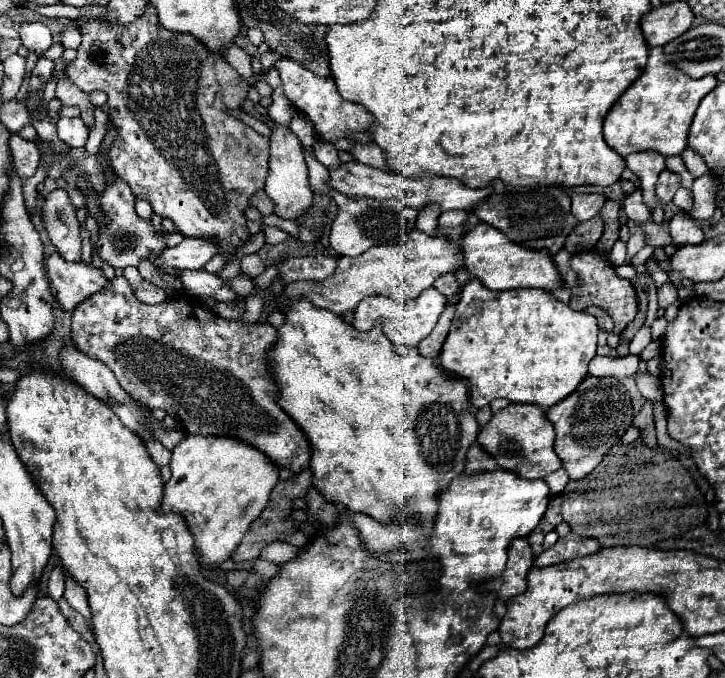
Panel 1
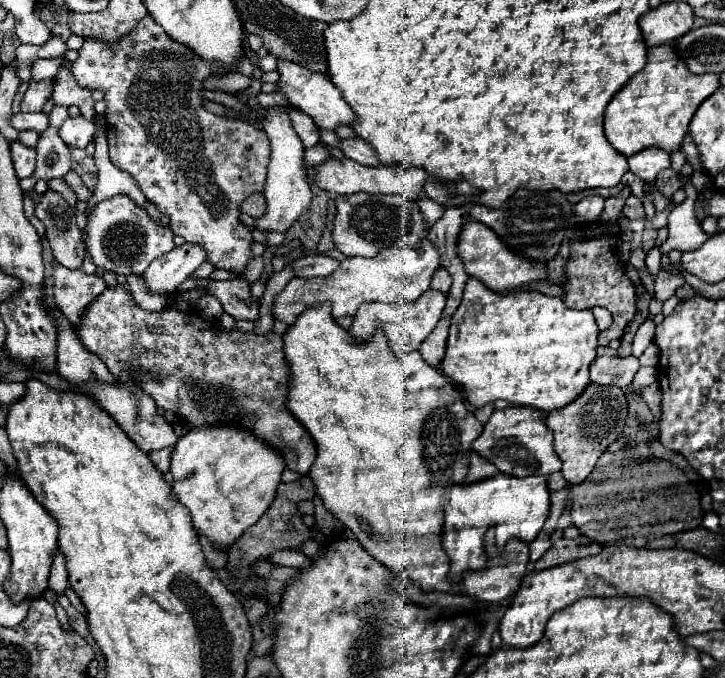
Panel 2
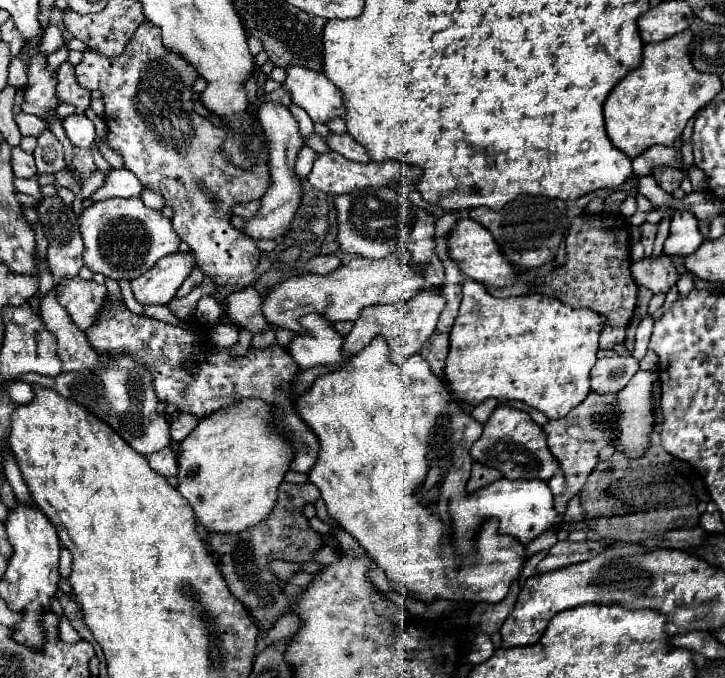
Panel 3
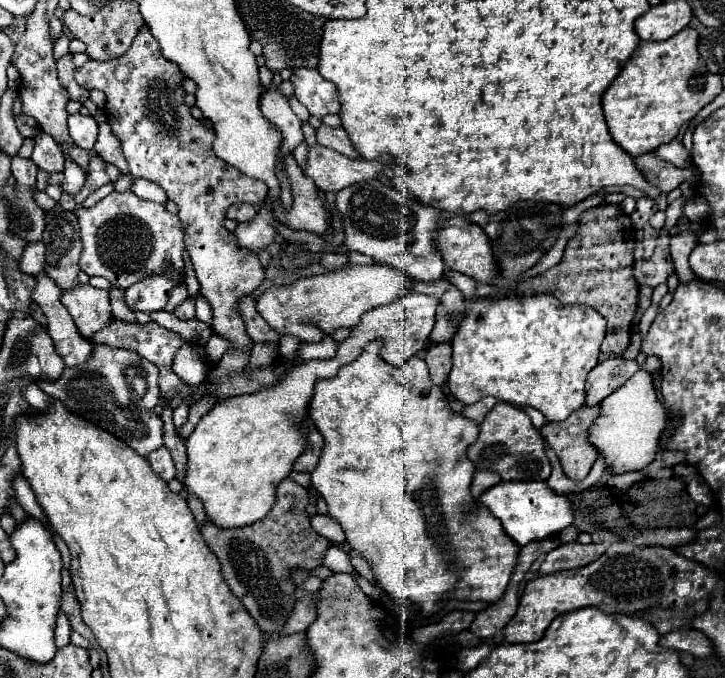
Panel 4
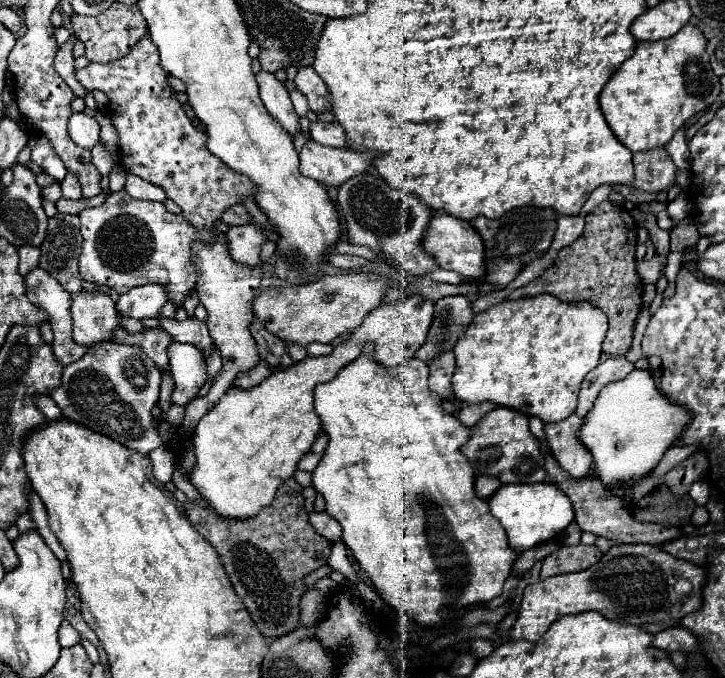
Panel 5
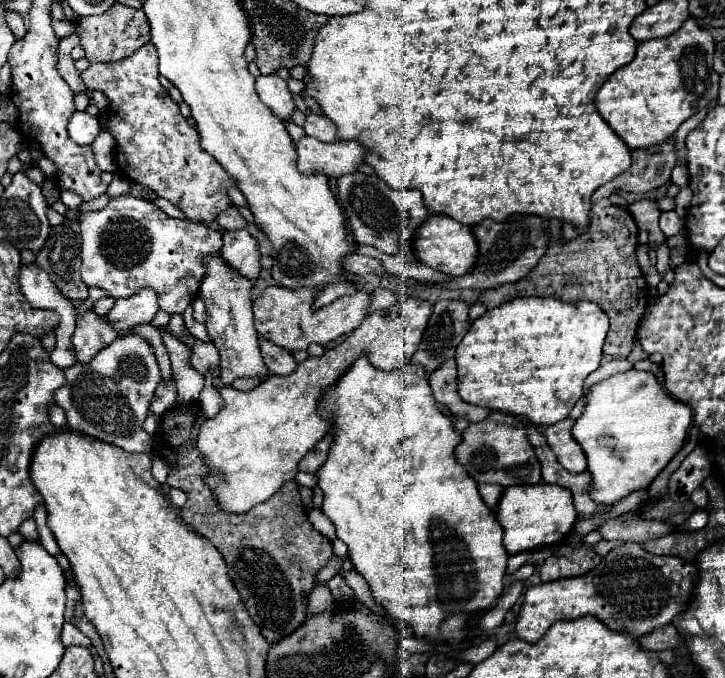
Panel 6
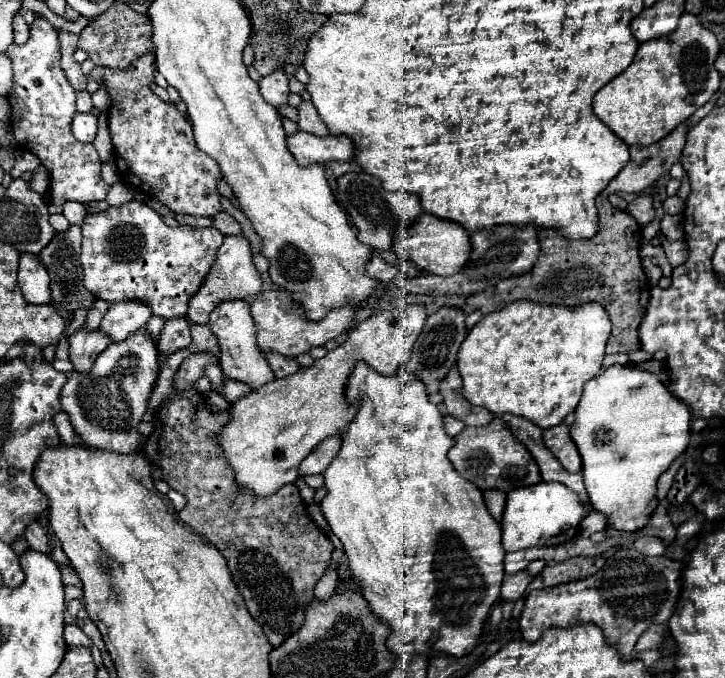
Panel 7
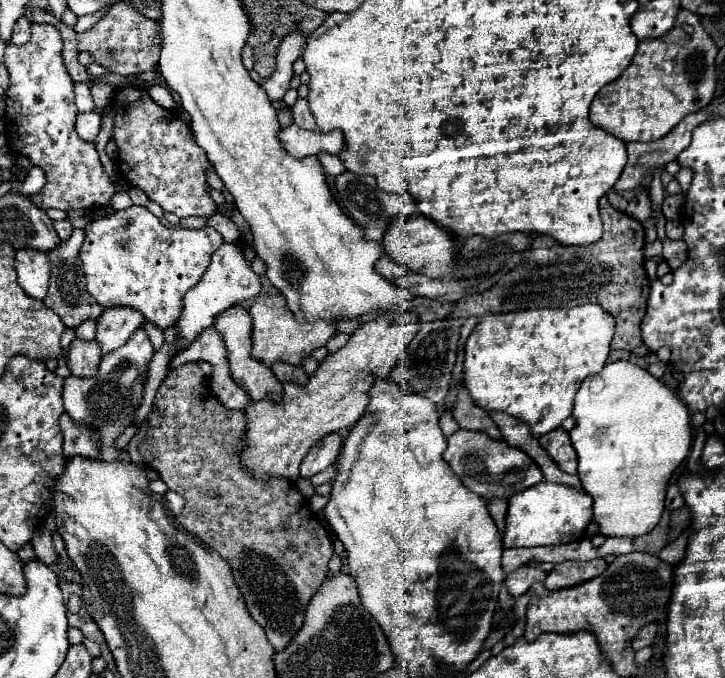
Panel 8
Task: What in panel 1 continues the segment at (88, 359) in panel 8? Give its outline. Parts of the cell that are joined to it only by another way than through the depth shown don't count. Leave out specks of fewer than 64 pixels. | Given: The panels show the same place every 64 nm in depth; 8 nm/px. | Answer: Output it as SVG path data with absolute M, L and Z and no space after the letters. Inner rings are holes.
M58 252L48 256L46 270L56 290L56 298L64 310L72 310L90 294L100 292L108 282L100 268L94 268L84 260L76 260L74 264L70 264L68 260L62 260Z

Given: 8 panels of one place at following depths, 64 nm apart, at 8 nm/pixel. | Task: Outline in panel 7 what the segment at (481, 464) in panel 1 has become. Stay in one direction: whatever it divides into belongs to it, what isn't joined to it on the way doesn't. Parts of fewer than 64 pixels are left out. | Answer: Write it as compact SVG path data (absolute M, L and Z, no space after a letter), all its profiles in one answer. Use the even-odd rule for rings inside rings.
M484 492L484 500L486 500L486 506L488 506L490 514L500 522L504 502L506 502L506 492Z

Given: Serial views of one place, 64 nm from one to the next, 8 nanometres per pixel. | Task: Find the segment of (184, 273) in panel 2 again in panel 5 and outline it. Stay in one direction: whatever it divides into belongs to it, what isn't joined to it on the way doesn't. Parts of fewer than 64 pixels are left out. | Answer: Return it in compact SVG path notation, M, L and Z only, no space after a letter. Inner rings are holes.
M144 284L138 288L130 288L130 292L122 294L116 302L116 308L122 316L132 318L156 318L160 308L166 304L166 290L162 284Z

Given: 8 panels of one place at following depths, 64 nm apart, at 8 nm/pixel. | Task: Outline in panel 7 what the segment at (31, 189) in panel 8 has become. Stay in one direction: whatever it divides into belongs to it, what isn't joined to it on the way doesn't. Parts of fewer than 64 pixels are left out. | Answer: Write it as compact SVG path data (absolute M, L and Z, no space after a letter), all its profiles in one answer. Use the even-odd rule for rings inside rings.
M42 166L33 172L33 178L30 181L30 188L39 194L44 194L49 187L49 174Z

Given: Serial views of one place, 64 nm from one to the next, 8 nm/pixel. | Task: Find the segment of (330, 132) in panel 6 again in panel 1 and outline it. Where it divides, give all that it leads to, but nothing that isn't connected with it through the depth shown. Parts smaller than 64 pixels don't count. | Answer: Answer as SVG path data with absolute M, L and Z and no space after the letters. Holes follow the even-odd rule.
M358 142L350 152L352 152L352 156L354 156L358 162L368 164L368 166L372 166L372 168L380 168L380 170L390 172L390 168L388 168L388 164L386 164L384 150L382 150L378 144L374 144L374 142L360 144L360 142Z

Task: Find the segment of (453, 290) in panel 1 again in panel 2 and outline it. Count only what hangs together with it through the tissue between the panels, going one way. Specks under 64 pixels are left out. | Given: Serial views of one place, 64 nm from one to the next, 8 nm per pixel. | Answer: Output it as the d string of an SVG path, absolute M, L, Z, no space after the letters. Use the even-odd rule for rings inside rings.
M440 268L440 270L434 274L434 278L432 278L432 288L438 290L438 292L448 294L450 284L452 284L452 278L450 278L450 274L448 274L444 268Z

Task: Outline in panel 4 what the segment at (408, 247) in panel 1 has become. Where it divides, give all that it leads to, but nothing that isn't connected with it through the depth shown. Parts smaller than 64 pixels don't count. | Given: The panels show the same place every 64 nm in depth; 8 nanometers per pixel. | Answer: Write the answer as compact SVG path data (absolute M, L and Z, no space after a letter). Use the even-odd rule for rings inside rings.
M348 264L336 272L300 278L288 286L270 286L258 298L256 308L278 334L292 334L302 342L320 342L324 334L334 334L336 328L354 328L364 312L398 300L412 282L404 272L386 264ZM304 318L312 318L312 324L304 324Z

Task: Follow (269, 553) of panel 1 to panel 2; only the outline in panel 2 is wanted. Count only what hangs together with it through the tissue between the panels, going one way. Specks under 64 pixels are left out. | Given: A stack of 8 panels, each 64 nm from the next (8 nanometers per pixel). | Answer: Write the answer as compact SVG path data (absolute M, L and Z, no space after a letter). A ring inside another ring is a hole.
M282 550L282 552L272 552L270 560L280 566L292 566L292 568L304 568L310 564L310 558L304 556L298 550Z

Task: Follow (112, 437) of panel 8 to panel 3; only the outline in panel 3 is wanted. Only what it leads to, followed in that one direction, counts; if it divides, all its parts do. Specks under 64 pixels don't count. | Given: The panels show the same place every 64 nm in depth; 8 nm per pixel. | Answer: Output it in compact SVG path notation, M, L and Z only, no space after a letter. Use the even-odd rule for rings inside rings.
M102 358L102 366L96 370L84 370L78 374L58 374L58 376L42 376L42 374L22 374L22 382L40 384L44 388L50 388L66 398L72 398L86 406L90 412L94 412L100 420L108 422L136 452L148 456L152 452L158 452L160 448L166 448L172 444L170 438L170 424L162 414L158 414L158 398L152 390L152 374L148 368L144 368L134 358Z

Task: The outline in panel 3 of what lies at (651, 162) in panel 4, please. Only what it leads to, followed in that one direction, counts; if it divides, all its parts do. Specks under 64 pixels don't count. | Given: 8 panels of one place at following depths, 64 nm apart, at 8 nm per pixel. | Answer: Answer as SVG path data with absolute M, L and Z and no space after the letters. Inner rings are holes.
M695 165L689 169L689 179L694 192L701 192L707 189L707 177L704 172ZM670 166L654 168L652 176L656 178L658 186L660 186L664 192L668 192L668 194L672 194L674 190L678 190L678 188L680 188L680 182L682 182L682 172L680 172L678 168L670 168Z

